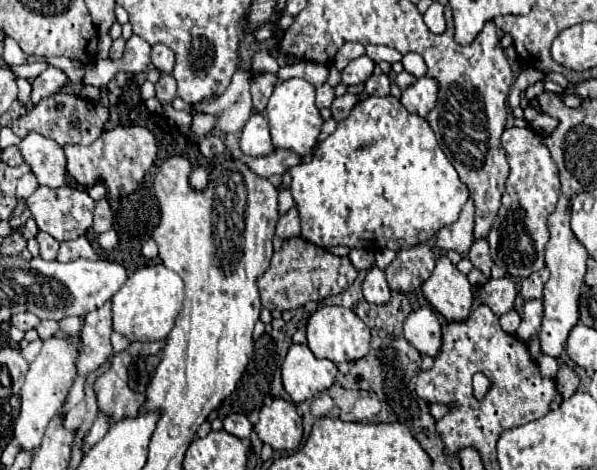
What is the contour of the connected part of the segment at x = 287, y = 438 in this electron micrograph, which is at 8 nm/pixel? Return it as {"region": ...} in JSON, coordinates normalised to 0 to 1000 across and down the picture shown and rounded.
{"region":[[[456,847],[452,860],[436,868],[436,894],[425,906],[432,932],[459,957],[492,957],[506,936],[506,889],[492,855]]]}

